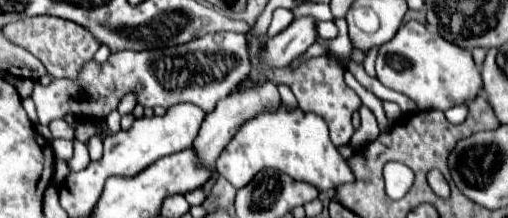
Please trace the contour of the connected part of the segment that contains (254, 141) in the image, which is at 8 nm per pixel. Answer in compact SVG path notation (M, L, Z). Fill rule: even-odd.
M281 105L275 113L263 113L255 119L245 121L231 143L221 151L215 169L235 189L241 189L263 167L279 169L291 175L295 181L305 181L319 189L335 189L343 183L355 181L347 161L331 143L325 121L315 113L303 113L301 109L287 111L285 105Z

